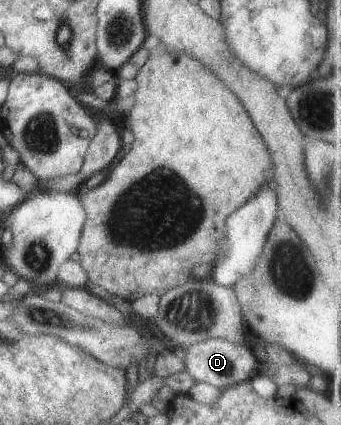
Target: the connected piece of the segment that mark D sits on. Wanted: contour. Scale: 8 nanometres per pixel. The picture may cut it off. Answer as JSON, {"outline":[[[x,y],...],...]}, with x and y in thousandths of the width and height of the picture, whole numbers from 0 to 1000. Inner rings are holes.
{"outline":[[[619,795],[575,809],[557,809],[531,838],[537,868],[566,894],[601,899],[645,918],[689,906],[695,899],[733,896],[762,878],[762,854],[736,821],[716,809],[680,809],[651,798]]]}

